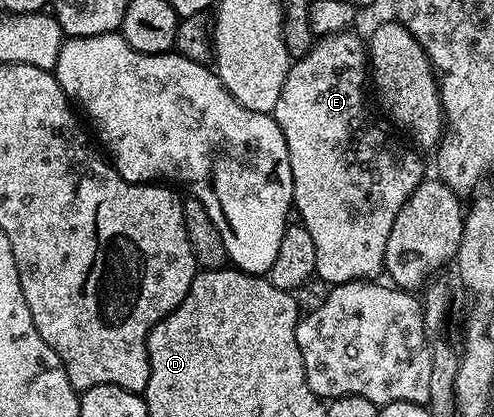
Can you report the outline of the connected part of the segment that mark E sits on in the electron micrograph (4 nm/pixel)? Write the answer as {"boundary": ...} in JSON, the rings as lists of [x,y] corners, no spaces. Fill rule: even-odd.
{"boundary":[[[340,30],[330,35],[316,39],[307,53],[298,57],[292,63],[289,74],[285,78],[285,86],[281,86],[281,98],[277,98],[277,106],[274,110],[277,126],[281,126],[281,134],[285,134],[285,142],[289,146],[289,162],[293,166],[293,194],[295,195],[294,211],[299,212],[298,219],[304,228],[309,230],[309,238],[313,238],[313,246],[317,246],[317,266],[315,276],[323,279],[327,286],[347,284],[351,280],[370,280],[378,277],[384,271],[386,258],[386,243],[389,241],[390,231],[401,210],[406,206],[407,200],[417,190],[425,179],[423,173],[423,160],[411,148],[402,148],[393,137],[387,136],[387,132],[379,124],[371,121],[367,113],[367,104],[363,101],[363,87],[369,84],[369,55],[368,45],[353,30]]]}

